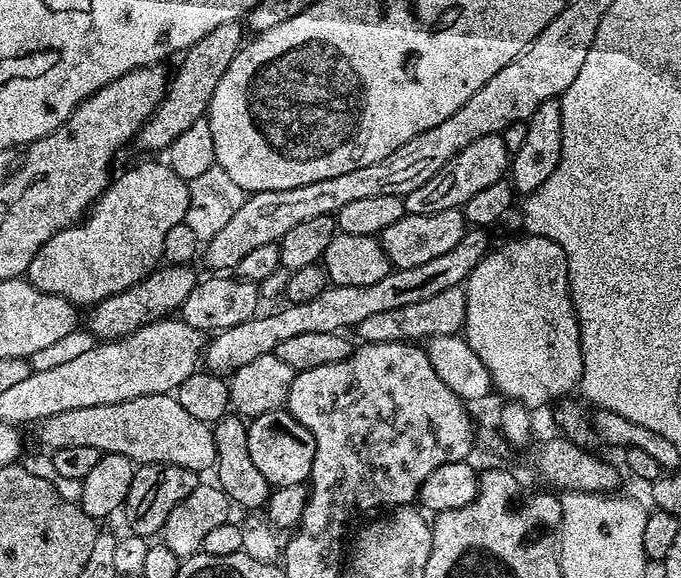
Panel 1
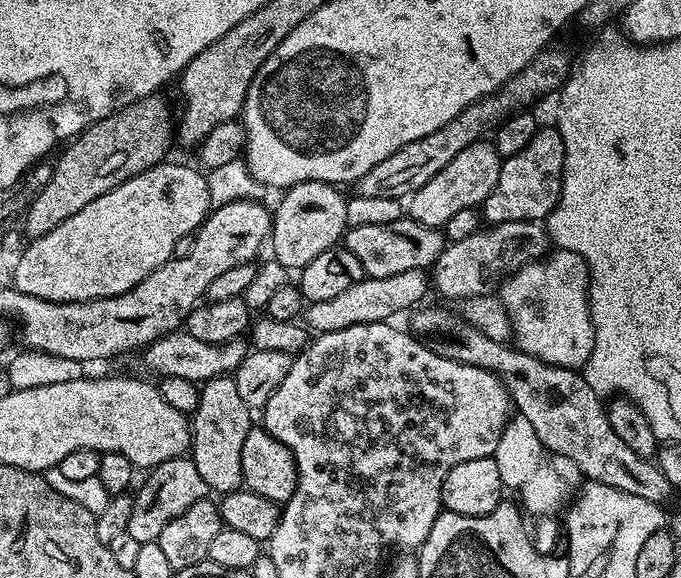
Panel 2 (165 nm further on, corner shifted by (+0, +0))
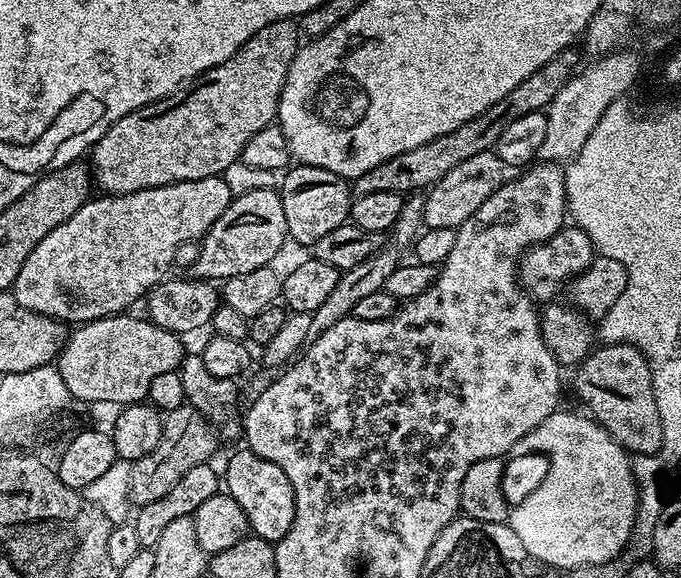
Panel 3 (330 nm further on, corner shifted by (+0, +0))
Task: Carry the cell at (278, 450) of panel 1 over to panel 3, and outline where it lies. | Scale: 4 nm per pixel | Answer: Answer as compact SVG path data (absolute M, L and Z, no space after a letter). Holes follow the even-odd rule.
M246 446L233 454L222 468L222 484L229 496L242 506L242 514L246 514L251 535L273 542L286 538L286 530L294 526L296 503L294 502L294 486L290 486L290 478L282 466L274 466L274 462L266 462L266 458L258 458Z

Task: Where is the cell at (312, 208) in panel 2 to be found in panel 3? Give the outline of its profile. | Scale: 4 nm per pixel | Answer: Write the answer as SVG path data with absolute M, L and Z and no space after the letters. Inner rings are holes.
M297 163L289 167L279 181L278 191L282 198L282 210L286 210L289 237L304 246L318 242L318 238L330 234L330 230L338 230L338 226L349 219L352 211L354 192L349 181L318 166Z

